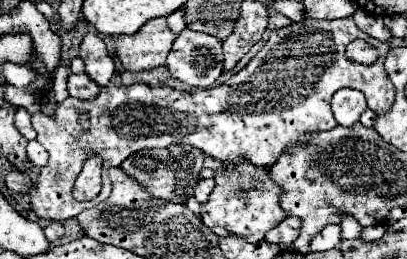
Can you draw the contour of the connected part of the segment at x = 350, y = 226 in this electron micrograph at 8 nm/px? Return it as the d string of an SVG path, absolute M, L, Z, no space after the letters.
M342 213L342 216L345 216L345 221L341 223L341 239L355 239L359 237L359 231L361 231L361 225L353 219L352 216Z

